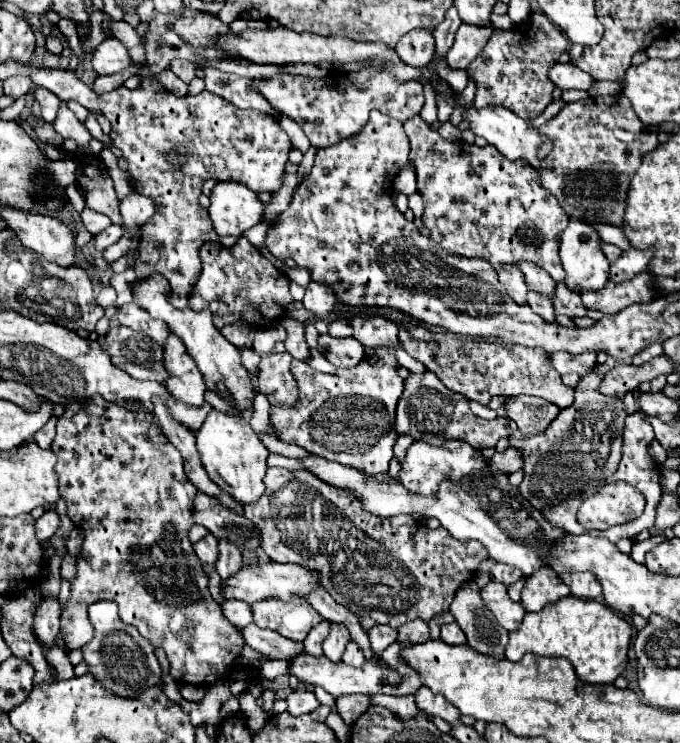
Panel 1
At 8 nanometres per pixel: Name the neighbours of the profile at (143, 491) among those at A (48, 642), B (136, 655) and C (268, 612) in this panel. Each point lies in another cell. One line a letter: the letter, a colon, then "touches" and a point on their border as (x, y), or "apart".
A: touches (59, 619)
B: touches (122, 620)
C: apart

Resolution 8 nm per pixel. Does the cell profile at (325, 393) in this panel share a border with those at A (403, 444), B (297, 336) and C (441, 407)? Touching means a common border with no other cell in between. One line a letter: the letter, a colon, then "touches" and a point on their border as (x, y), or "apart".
A: touches (393, 447)
B: touches (300, 361)
C: touches (395, 409)

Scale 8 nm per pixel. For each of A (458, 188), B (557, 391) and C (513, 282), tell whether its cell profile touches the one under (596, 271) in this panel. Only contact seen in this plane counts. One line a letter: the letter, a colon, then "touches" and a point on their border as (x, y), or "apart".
A: touches (559, 251)
B: apart
C: apart

